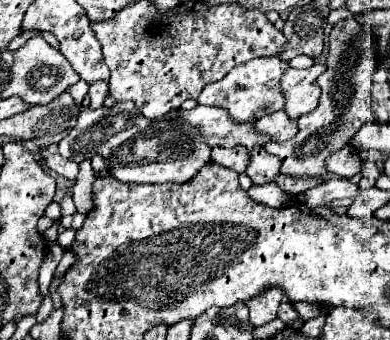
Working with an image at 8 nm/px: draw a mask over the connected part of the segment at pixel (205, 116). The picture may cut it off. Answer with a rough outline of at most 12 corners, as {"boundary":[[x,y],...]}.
{"boundary":[[225,108],[179,110],[211,148],[263,146],[255,122],[235,124]]}

